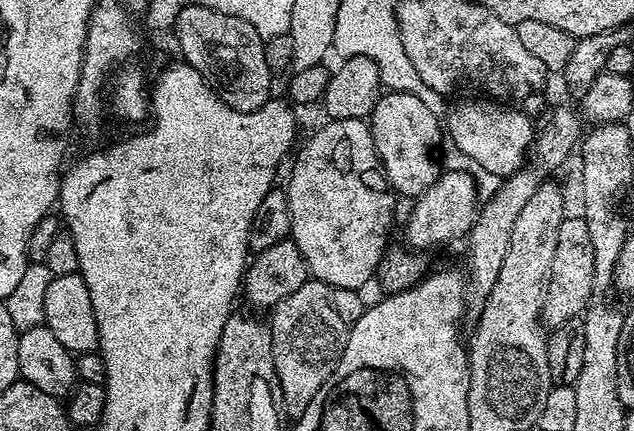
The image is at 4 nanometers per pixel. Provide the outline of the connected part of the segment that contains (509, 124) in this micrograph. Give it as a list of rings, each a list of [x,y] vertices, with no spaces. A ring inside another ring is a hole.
[[[463,97],[452,102],[448,106],[445,116],[445,135],[451,138],[452,148],[455,151],[465,153],[475,167],[485,169],[489,173],[506,177],[528,162],[531,144],[535,141],[536,124],[521,109],[513,108],[511,105],[504,105],[499,101],[484,101],[479,97]]]

